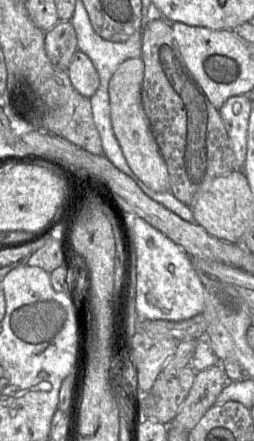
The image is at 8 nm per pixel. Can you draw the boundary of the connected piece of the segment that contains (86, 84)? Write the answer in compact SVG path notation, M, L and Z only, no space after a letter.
M78 49L67 71L72 85L81 95L91 98L95 94L100 77L87 54Z

